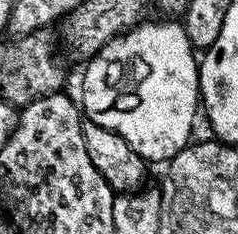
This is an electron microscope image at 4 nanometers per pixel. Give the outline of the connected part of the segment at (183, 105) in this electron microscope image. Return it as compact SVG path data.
M143 20L140 25L104 44L96 57L85 63L86 75L82 78L80 106L89 121L124 136L124 140L128 140L128 144L132 144L134 151L144 160L169 160L192 142L190 133L194 130L194 117L200 114L199 59L196 57L196 47L190 43L186 27L181 21L150 21Z

